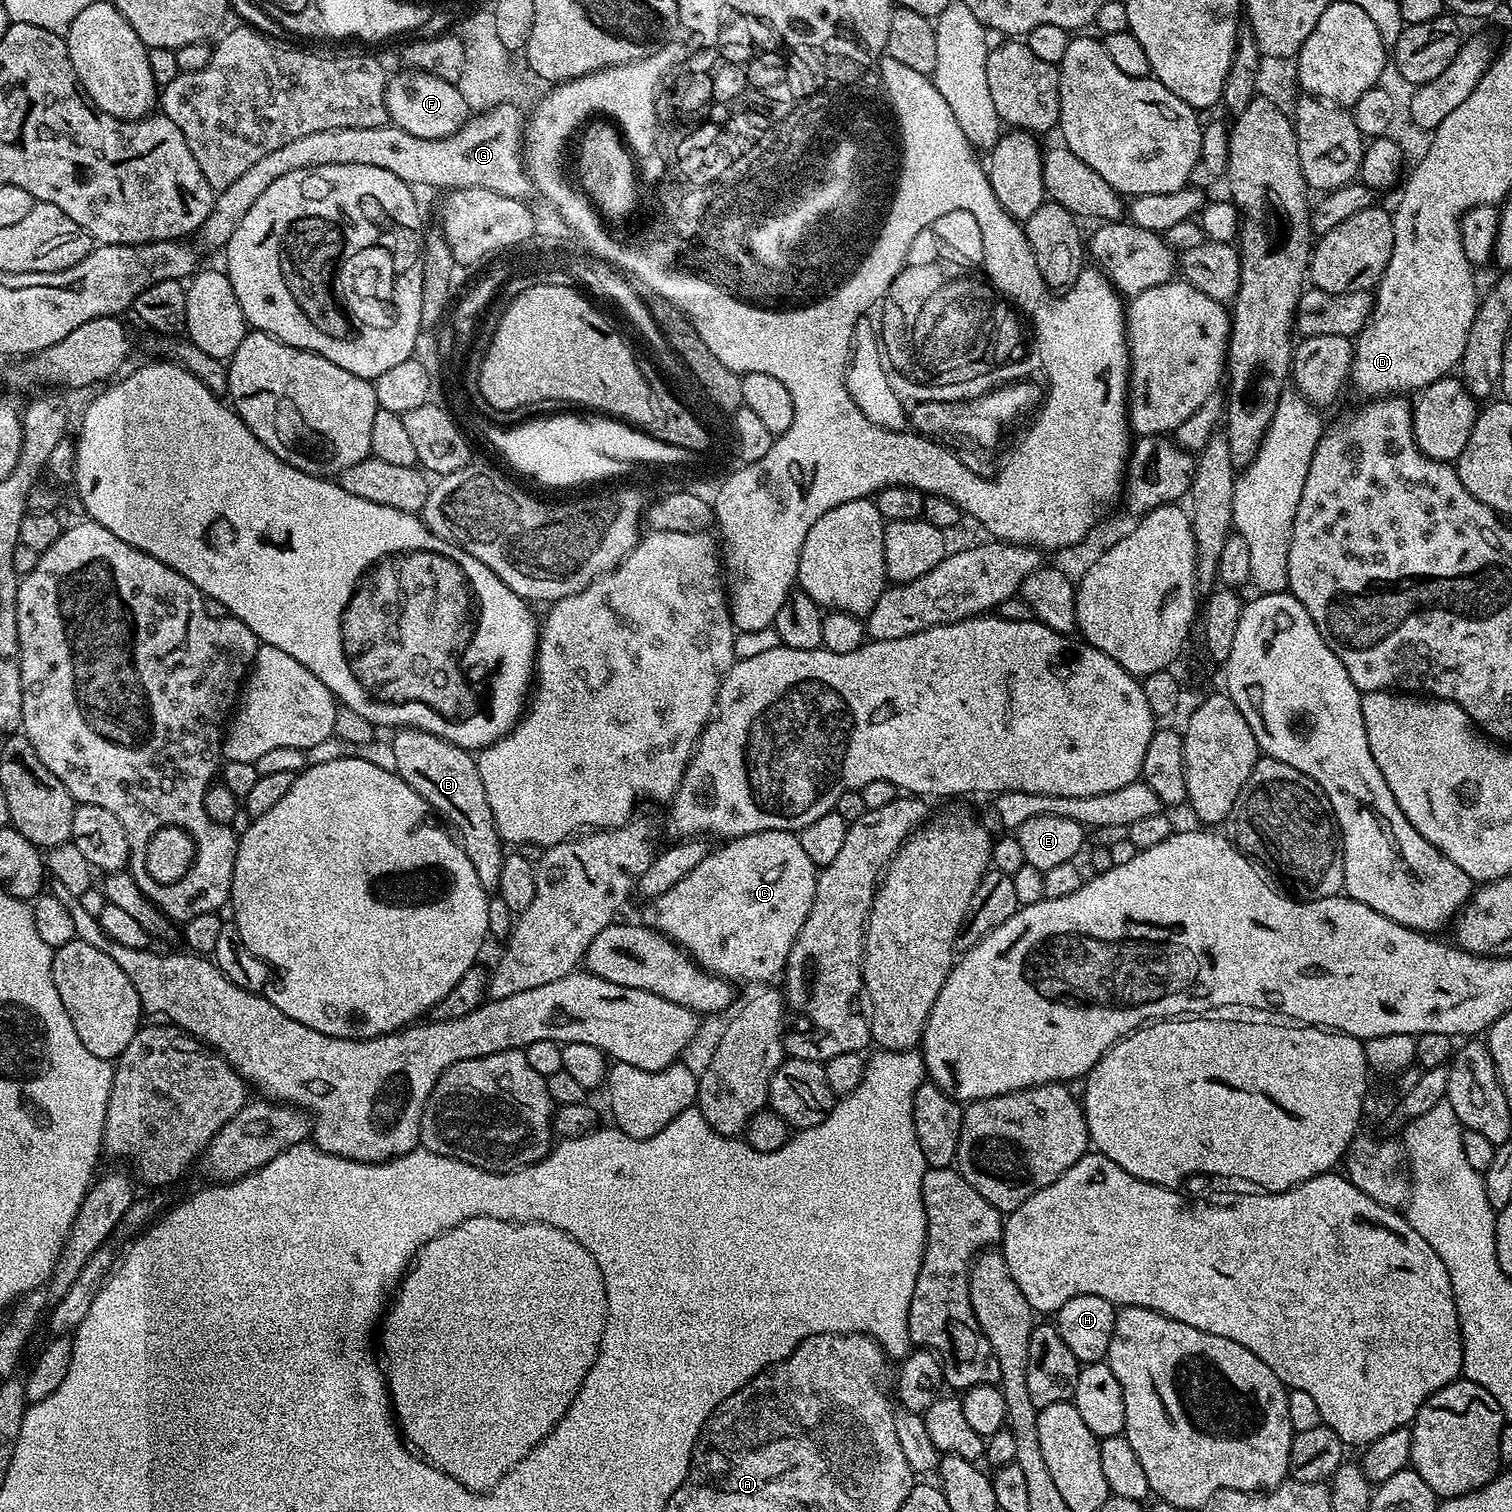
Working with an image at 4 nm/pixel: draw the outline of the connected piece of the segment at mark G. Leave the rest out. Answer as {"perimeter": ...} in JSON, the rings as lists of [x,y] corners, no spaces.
{"perimeter":[[[515,104],[498,105],[488,111],[481,111],[464,121],[457,132],[446,138],[414,138],[414,134],[406,134],[406,130],[397,128],[391,123],[382,126],[350,126],[338,130],[320,130],[318,134],[306,134],[303,138],[296,138],[294,142],[288,142],[282,146],[282,150],[273,150],[266,154],[246,174],[240,175],[234,183],[226,186],[226,190],[215,193],[212,201],[212,212],[206,218],[198,233],[199,239],[204,239],[208,248],[227,249],[234,230],[238,230],[238,222],[246,218],[246,210],[262,198],[262,194],[276,181],[282,178],[282,174],[290,174],[290,170],[302,170],[314,166],[378,166],[382,170],[390,170],[390,174],[398,174],[402,182],[419,186],[425,184],[428,188],[444,188],[443,190],[455,190],[458,188],[481,188],[482,190],[494,190],[494,194],[502,194],[506,198],[520,200],[520,192],[528,188],[524,184],[524,176],[520,176],[520,160],[516,160],[516,136],[525,139],[526,116]]]}

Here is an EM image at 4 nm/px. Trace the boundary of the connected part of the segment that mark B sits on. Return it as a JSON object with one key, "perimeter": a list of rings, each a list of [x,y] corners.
{"perimeter":[[[401,728],[390,741],[397,762],[396,775],[401,776],[427,802],[433,813],[441,812],[449,820],[447,823],[454,829],[464,853],[474,865],[478,882],[482,882],[484,888],[495,890],[502,875],[506,848],[494,826],[490,802],[486,802],[482,778],[478,778],[475,755],[467,748],[459,748],[417,728]]]}

